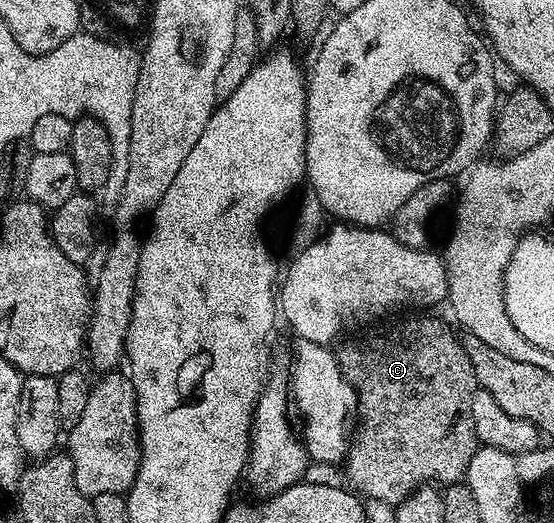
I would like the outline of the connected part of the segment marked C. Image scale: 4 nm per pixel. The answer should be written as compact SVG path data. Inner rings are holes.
M406 319L403 323L396 324L391 331L384 332L383 335L366 335L363 339L350 339L342 348L337 348L336 354L343 375L358 394L356 430L353 432L350 450L346 452L344 460L345 478L347 475L354 482L352 487L355 492L363 496L370 495L366 497L379 503L397 505L420 487L430 484L449 485L465 480L468 465L480 446L476 437L476 425L472 425L472 397L480 388L476 381L476 373L472 373L472 361L468 361L468 353L464 353L462 340L457 334L454 336L438 319Z

